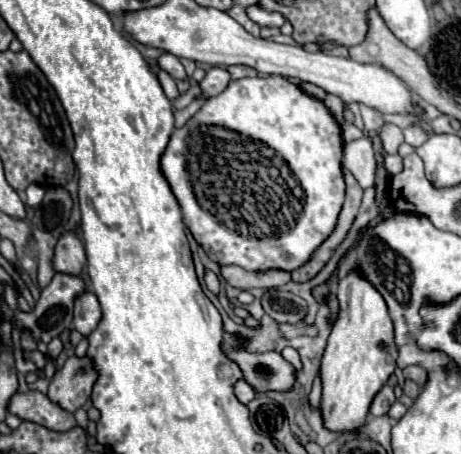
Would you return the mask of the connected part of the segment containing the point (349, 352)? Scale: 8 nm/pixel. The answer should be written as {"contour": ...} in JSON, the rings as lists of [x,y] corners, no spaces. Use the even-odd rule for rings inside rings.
{"contour":[[[353,269],[339,279],[335,295],[339,311],[321,361],[321,409],[325,425],[331,431],[347,431],[365,425],[373,395],[377,395],[395,371],[397,355],[395,351],[383,351],[379,347],[381,343],[393,343],[393,323],[385,299],[373,283],[359,273],[359,269]]]}

